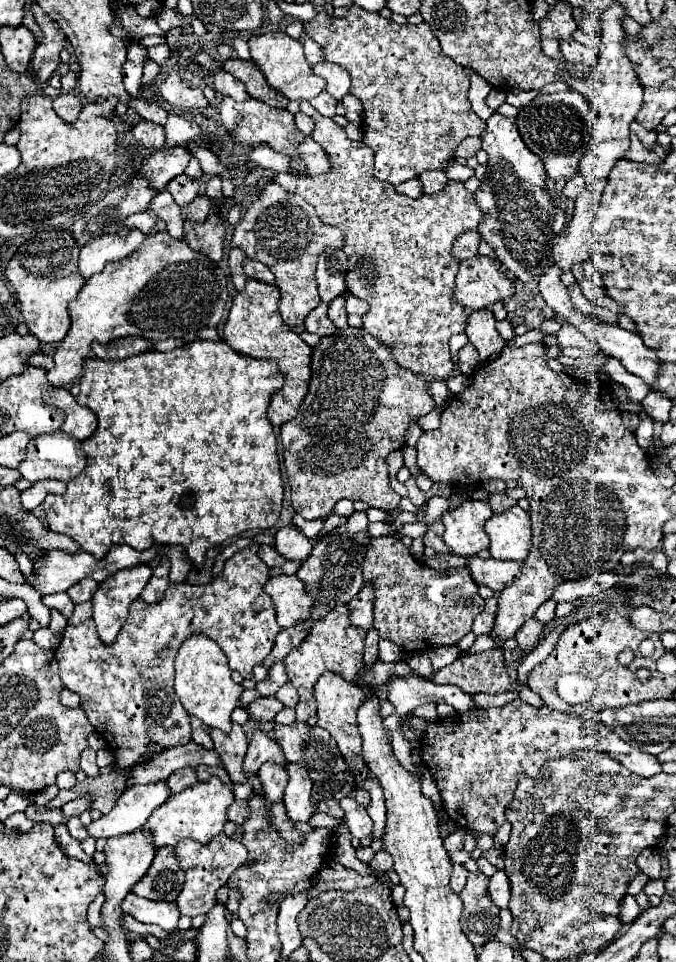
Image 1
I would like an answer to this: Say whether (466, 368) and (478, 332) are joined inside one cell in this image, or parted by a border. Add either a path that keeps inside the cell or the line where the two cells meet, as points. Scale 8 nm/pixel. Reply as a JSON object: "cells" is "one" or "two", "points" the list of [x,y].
{"cells":"two","points":[[469,343],[471,343],[477,349],[478,355],[480,356],[482,363]]}

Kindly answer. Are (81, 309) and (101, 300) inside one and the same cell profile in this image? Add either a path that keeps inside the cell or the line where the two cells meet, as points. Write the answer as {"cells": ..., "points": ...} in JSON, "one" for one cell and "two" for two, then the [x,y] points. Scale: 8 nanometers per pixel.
{"cells":"one","points":[[91,307]]}

